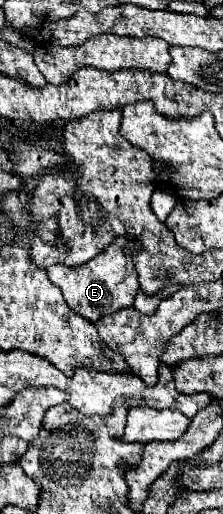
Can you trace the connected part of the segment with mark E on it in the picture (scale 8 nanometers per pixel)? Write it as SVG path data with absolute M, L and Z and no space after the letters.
M115 241L105 253L97 255L93 261L89 261L89 265L83 265L81 269L71 269L65 265L51 265L47 269L49 279L63 289L63 297L69 309L85 317L89 323L97 323L101 315L111 315L133 305L133 299L139 291L139 281L133 261L129 261L129 257L121 253L123 247L127 247L127 241Z

